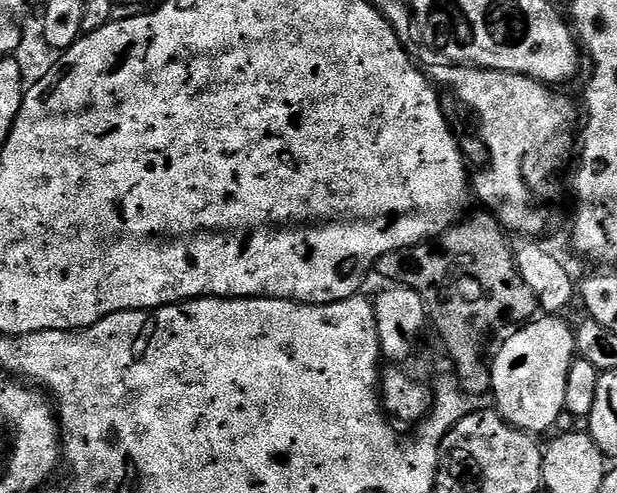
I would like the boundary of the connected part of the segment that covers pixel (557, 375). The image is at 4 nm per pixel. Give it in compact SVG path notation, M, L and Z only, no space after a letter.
M537 316L524 323L501 347L497 355L492 355L489 367L489 380L491 383L491 398L494 398L495 409L510 425L519 430L524 430L532 436L545 434L557 421L561 414L566 413L565 397L569 373L575 361L577 351L577 335L574 327L564 322L561 316Z

